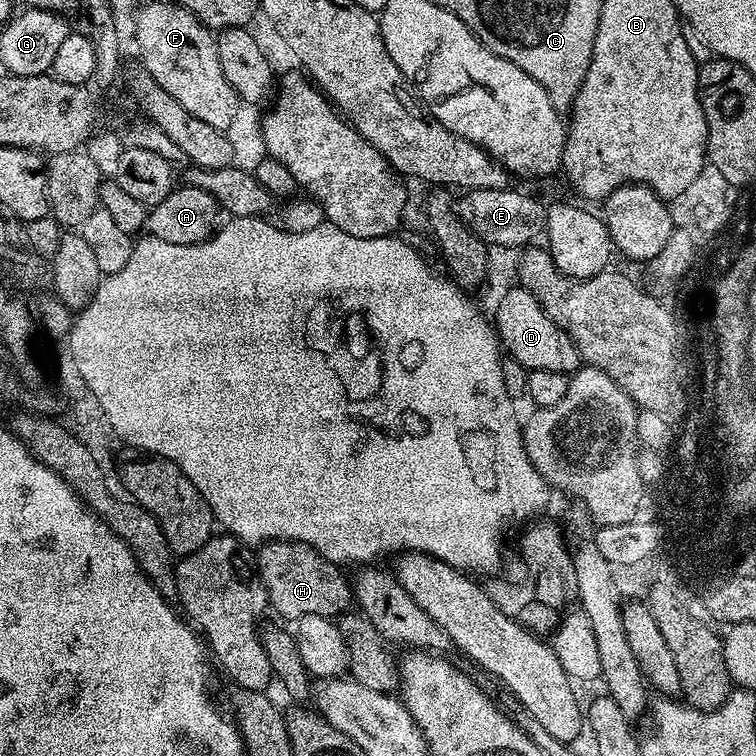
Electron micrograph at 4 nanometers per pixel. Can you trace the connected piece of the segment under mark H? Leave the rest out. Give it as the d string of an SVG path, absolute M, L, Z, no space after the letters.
M273 540L259 545L254 563L264 583L271 611L285 616L289 622L306 614L336 618L349 611L353 594L349 579L340 573L343 572L341 565L330 563L310 546L296 544L293 540Z

